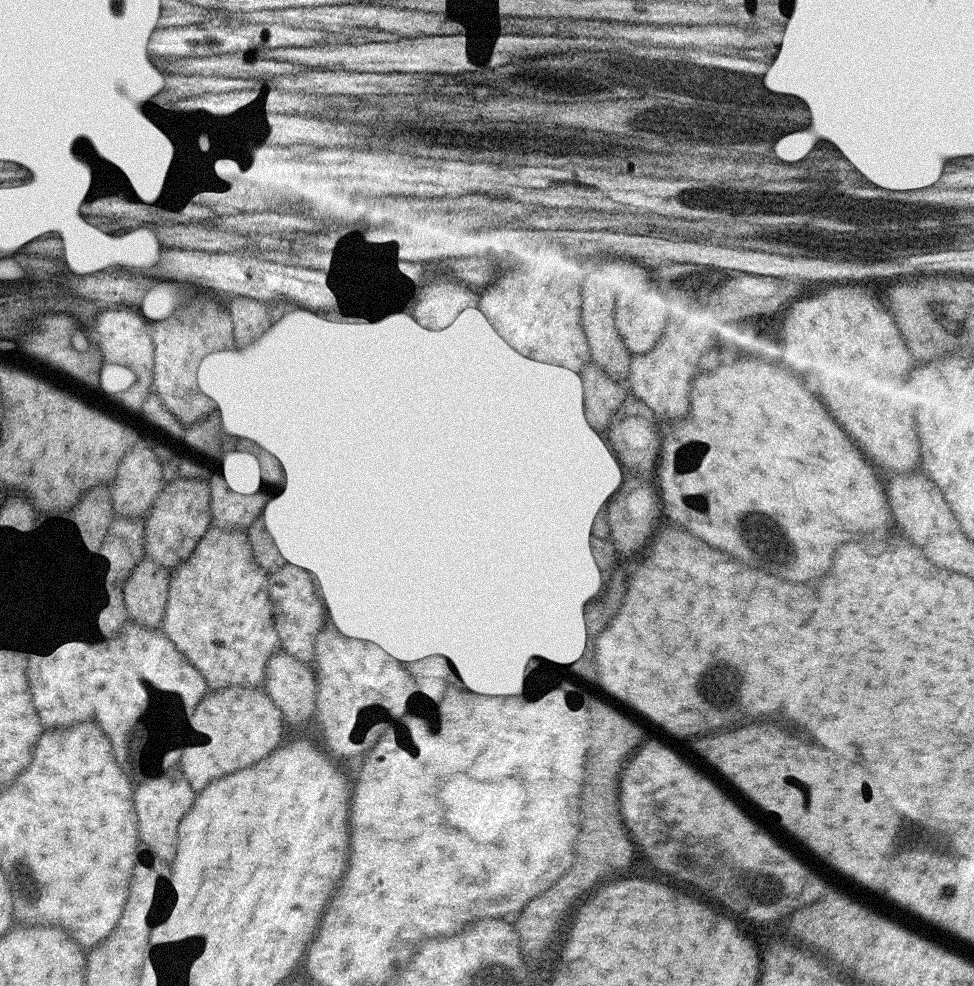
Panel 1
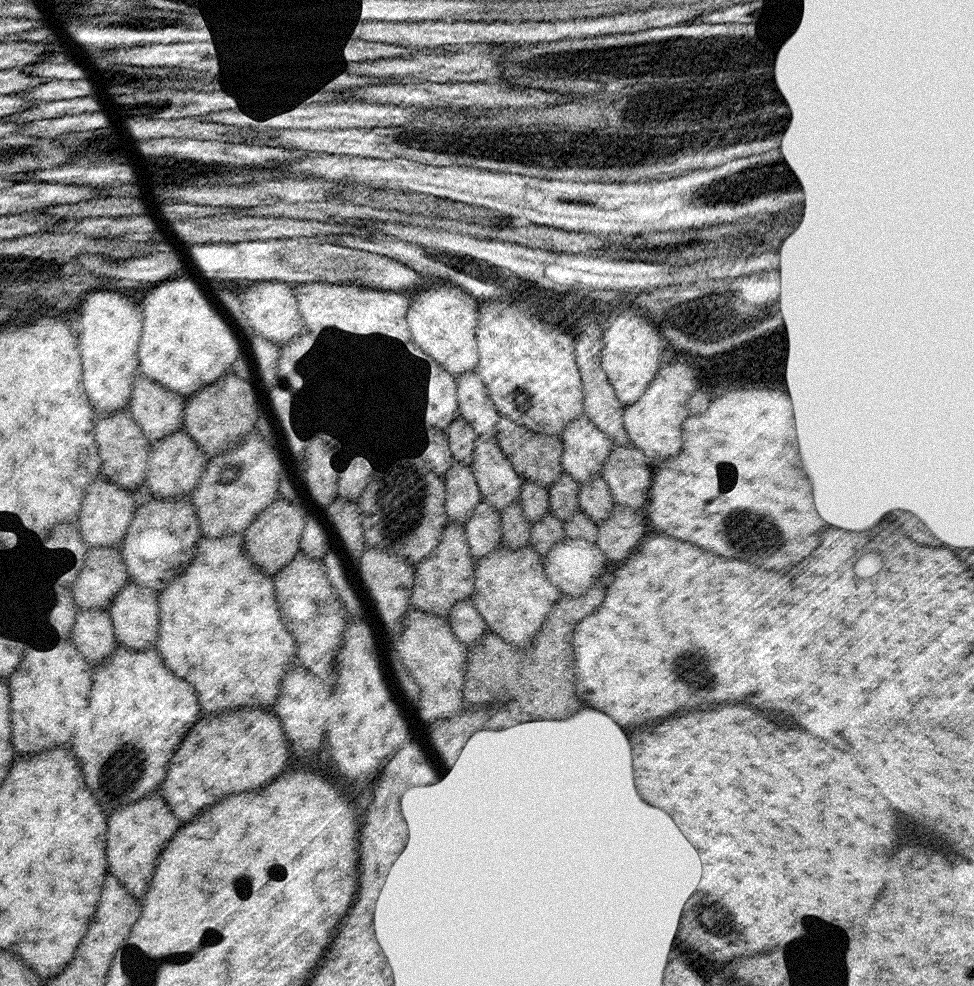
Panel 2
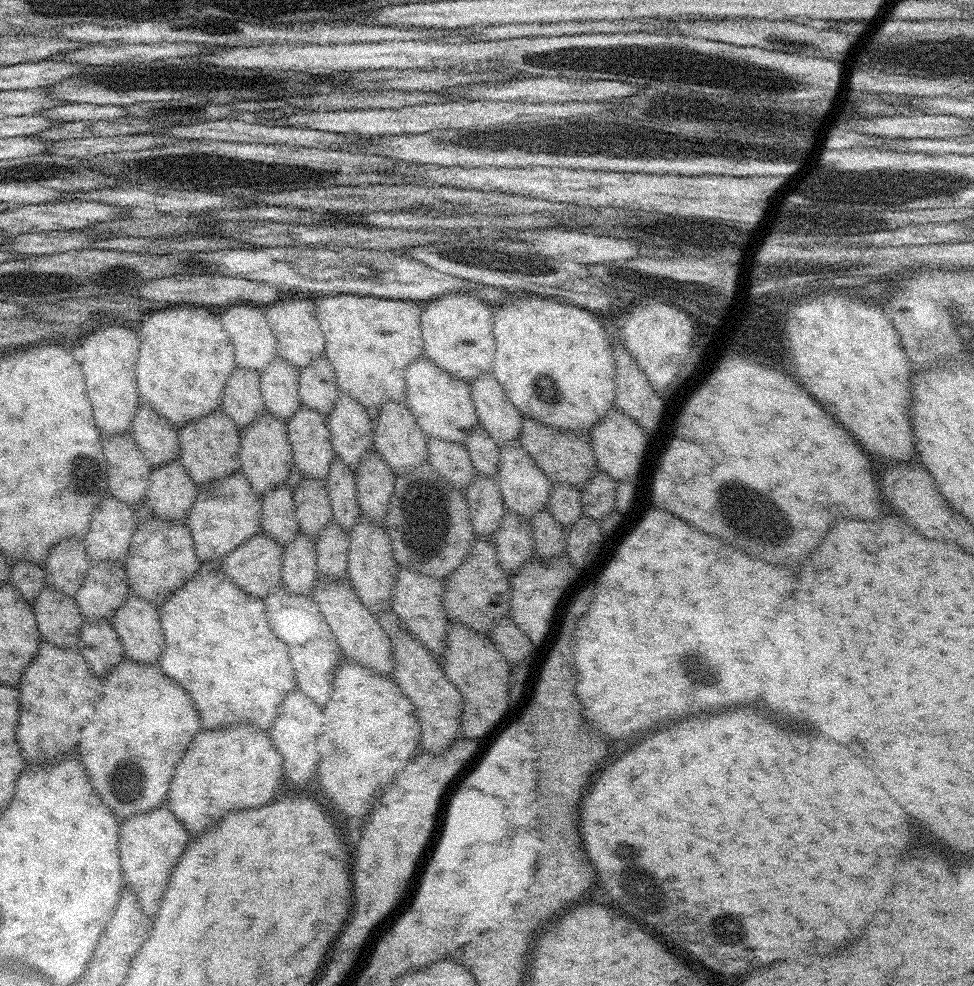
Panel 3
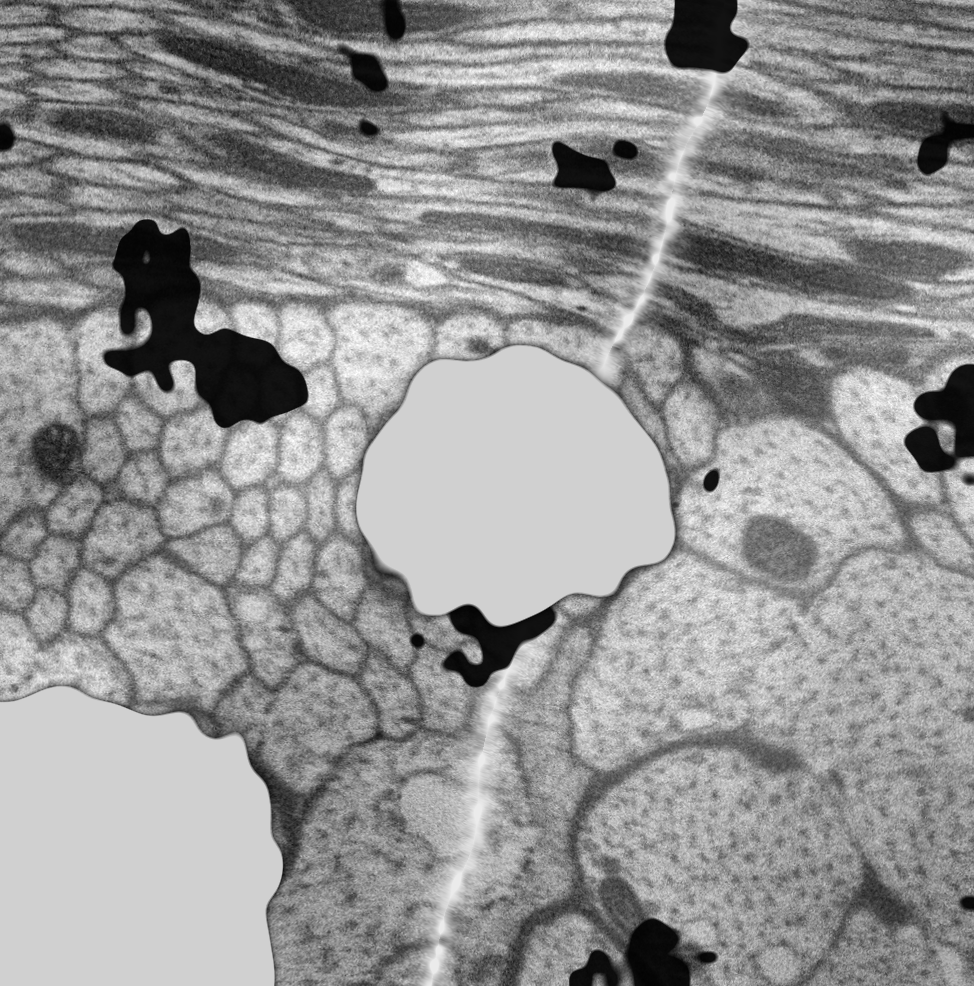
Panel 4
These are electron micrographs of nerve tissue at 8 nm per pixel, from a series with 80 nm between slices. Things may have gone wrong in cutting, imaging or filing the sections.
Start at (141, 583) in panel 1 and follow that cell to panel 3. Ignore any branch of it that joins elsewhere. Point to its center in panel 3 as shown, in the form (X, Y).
(138, 624)

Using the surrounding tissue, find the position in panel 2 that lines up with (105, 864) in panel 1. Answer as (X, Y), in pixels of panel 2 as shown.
(67, 881)

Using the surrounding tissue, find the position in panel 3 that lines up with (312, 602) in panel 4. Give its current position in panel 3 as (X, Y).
(349, 610)

